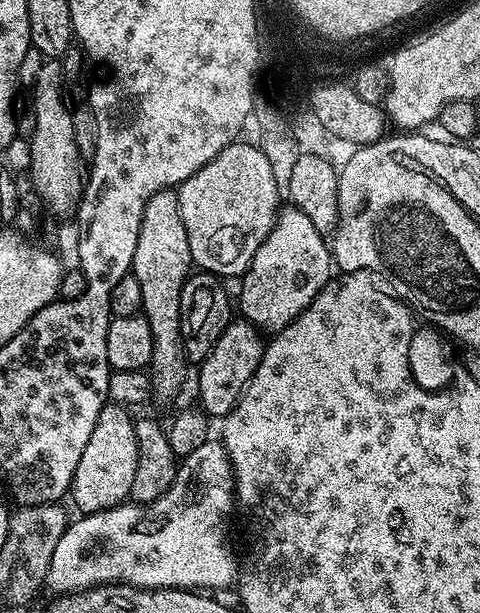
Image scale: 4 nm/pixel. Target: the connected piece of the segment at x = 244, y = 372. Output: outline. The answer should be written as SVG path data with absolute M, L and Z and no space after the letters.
M233 320L228 327L218 336L218 344L199 363L200 370L200 402L199 409L203 410L212 420L223 420L238 404L238 400L244 394L248 381L254 376L258 364L264 355L266 345L261 331L257 330L250 322Z

